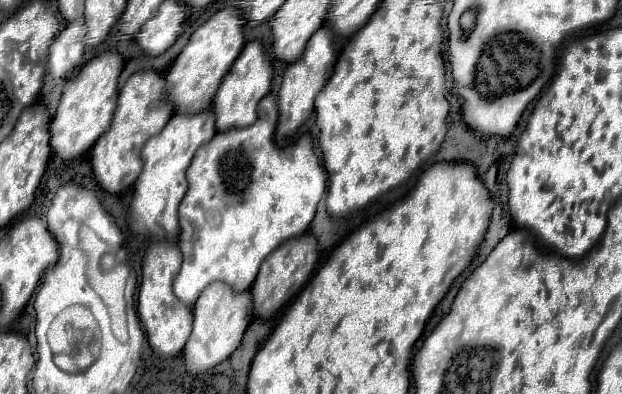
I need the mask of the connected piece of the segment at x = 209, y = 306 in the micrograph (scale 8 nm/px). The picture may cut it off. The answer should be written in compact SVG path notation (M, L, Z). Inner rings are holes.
M212 282L202 290L194 304L194 328L184 346L184 362L190 372L206 372L224 362L238 346L244 330L252 322L252 296L250 292L234 292L224 282Z

